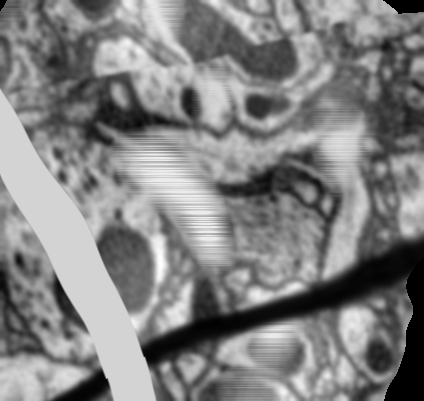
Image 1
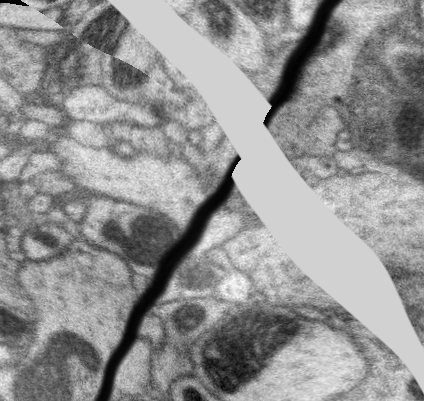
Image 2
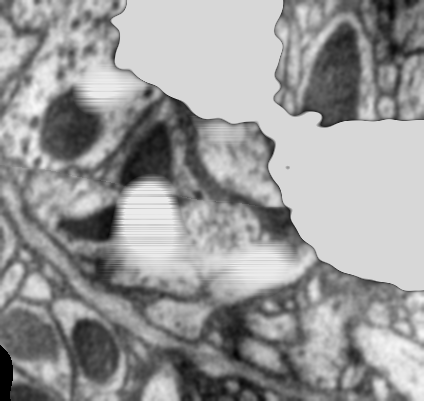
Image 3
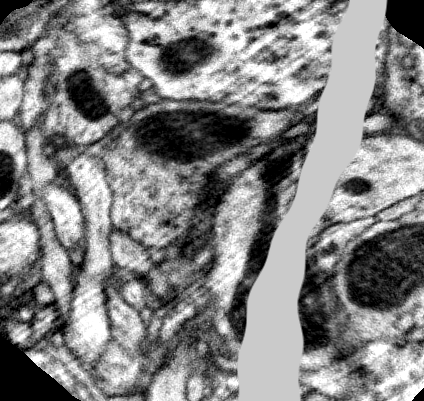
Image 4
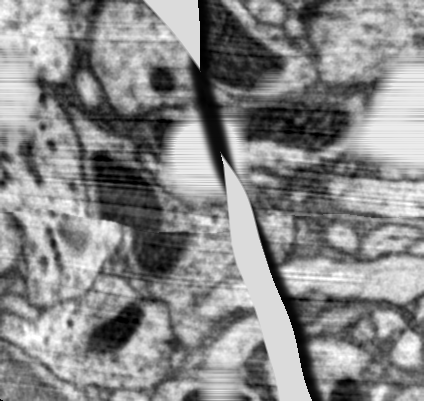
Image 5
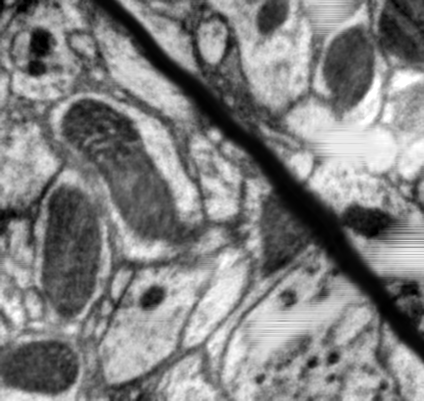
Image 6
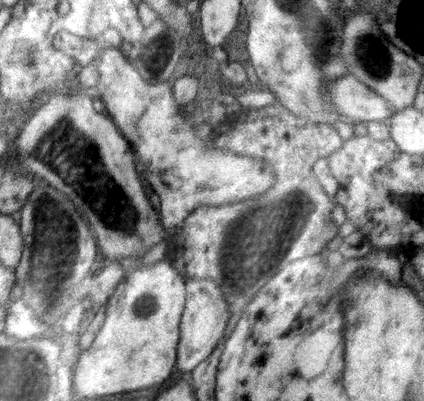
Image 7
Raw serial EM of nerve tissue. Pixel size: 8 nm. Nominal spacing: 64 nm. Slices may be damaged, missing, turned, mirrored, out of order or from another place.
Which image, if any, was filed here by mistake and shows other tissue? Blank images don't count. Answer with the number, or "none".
2

